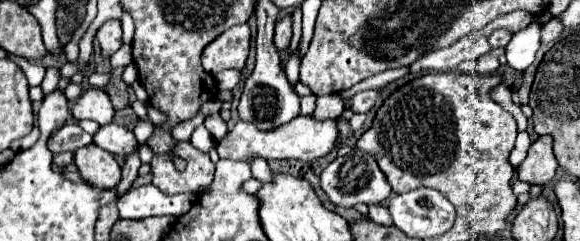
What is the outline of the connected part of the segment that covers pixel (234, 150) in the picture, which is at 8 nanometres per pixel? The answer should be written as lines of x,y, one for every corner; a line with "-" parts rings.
299,116
297,120
291,120
289,124
283,124
281,128
273,130
257,130
249,122
237,122
233,130
225,134
223,140
217,144
217,154
219,158
229,158
229,160
243,160
249,162
253,158
263,158
263,160
315,160
325,154
335,144
339,130
337,122
333,120
323,120
317,122
311,116

